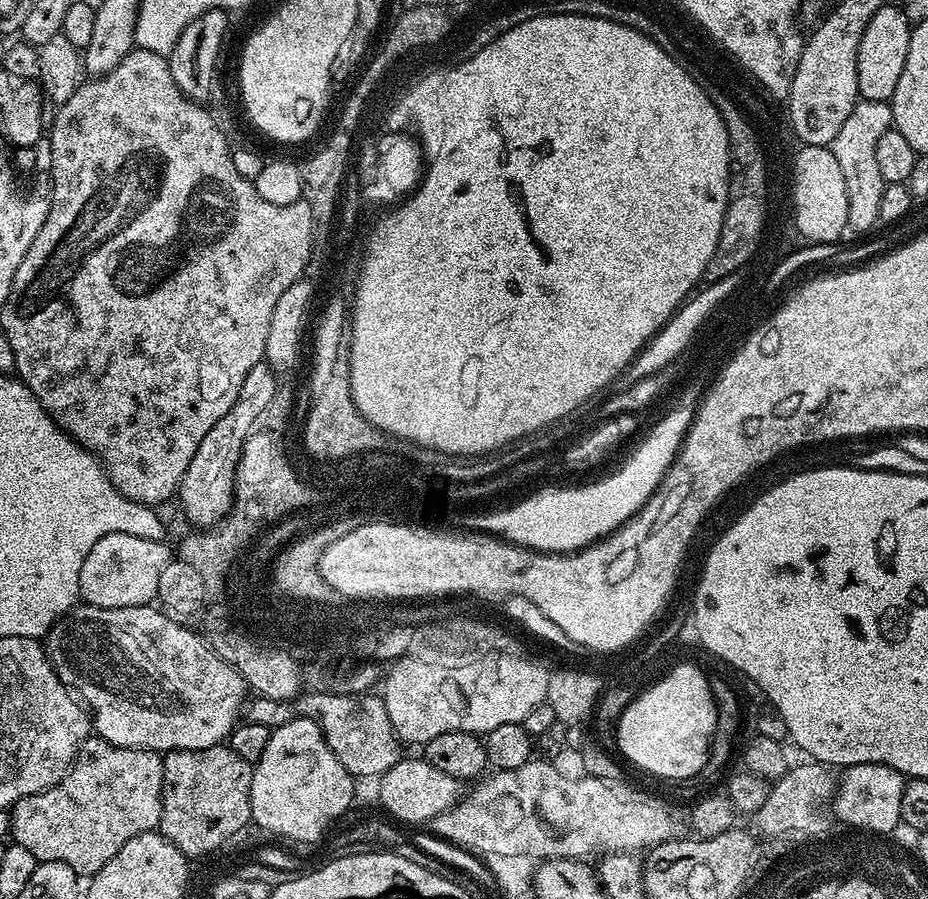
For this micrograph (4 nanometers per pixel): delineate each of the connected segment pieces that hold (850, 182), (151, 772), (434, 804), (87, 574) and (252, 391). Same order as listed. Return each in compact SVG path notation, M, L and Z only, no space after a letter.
M857 99L854 110L850 110L850 118L842 122L842 130L838 130L830 147L842 168L847 196L883 196L885 182L879 173L876 148L879 138L890 127L893 127L892 105L887 100Z
M92 734L80 743L80 753L72 761L72 767L60 781L45 792L30 794L12 805L10 836L18 846L26 846L37 862L66 862L81 878L90 878L130 838L159 829L162 818L162 786L164 762L161 753L137 748L123 748L106 742Z
M402 758L379 777L378 784L380 784L381 806L389 812L387 815L393 821L401 820L404 824L427 825L438 814L453 808L462 795L461 781L435 769L425 758L418 760Z
M115 532L106 534L90 546L82 574L78 574L80 600L99 608L125 608L152 604L159 594L159 579L174 557L167 543L150 538L134 538L134 534Z
M262 362L246 374L246 382L242 382L242 390L238 390L238 398L214 427L206 438L202 438L202 446L190 458L190 466L186 466L186 474L178 489L178 501L184 516L197 529L207 529L223 519L231 510L233 492L236 484L236 467L242 458L242 450L247 438L257 429L258 418L266 410L270 400L276 393L278 376L271 365Z

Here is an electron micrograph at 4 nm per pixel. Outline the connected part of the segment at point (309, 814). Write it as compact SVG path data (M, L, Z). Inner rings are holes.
M296 716L272 729L270 742L252 770L253 825L276 836L312 844L352 804L354 777L334 758L322 730L313 720Z

